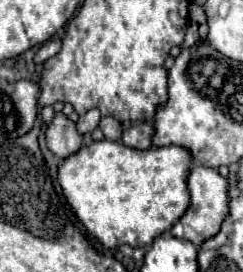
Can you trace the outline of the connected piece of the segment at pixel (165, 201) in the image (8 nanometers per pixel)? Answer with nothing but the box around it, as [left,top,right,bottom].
[59,141,189,249]

